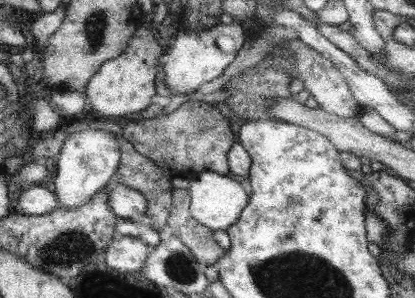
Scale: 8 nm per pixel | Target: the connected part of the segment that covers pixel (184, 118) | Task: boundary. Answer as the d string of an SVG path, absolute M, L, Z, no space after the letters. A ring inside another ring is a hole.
M189 100L170 114L160 114L152 119L121 122L121 125L122 135L134 146L136 152L150 158L162 170L172 175L189 179L206 171L221 173L222 176L226 176L231 171L228 156L230 148L233 148L234 134L228 118L216 110L216 105L210 106L210 103Z

